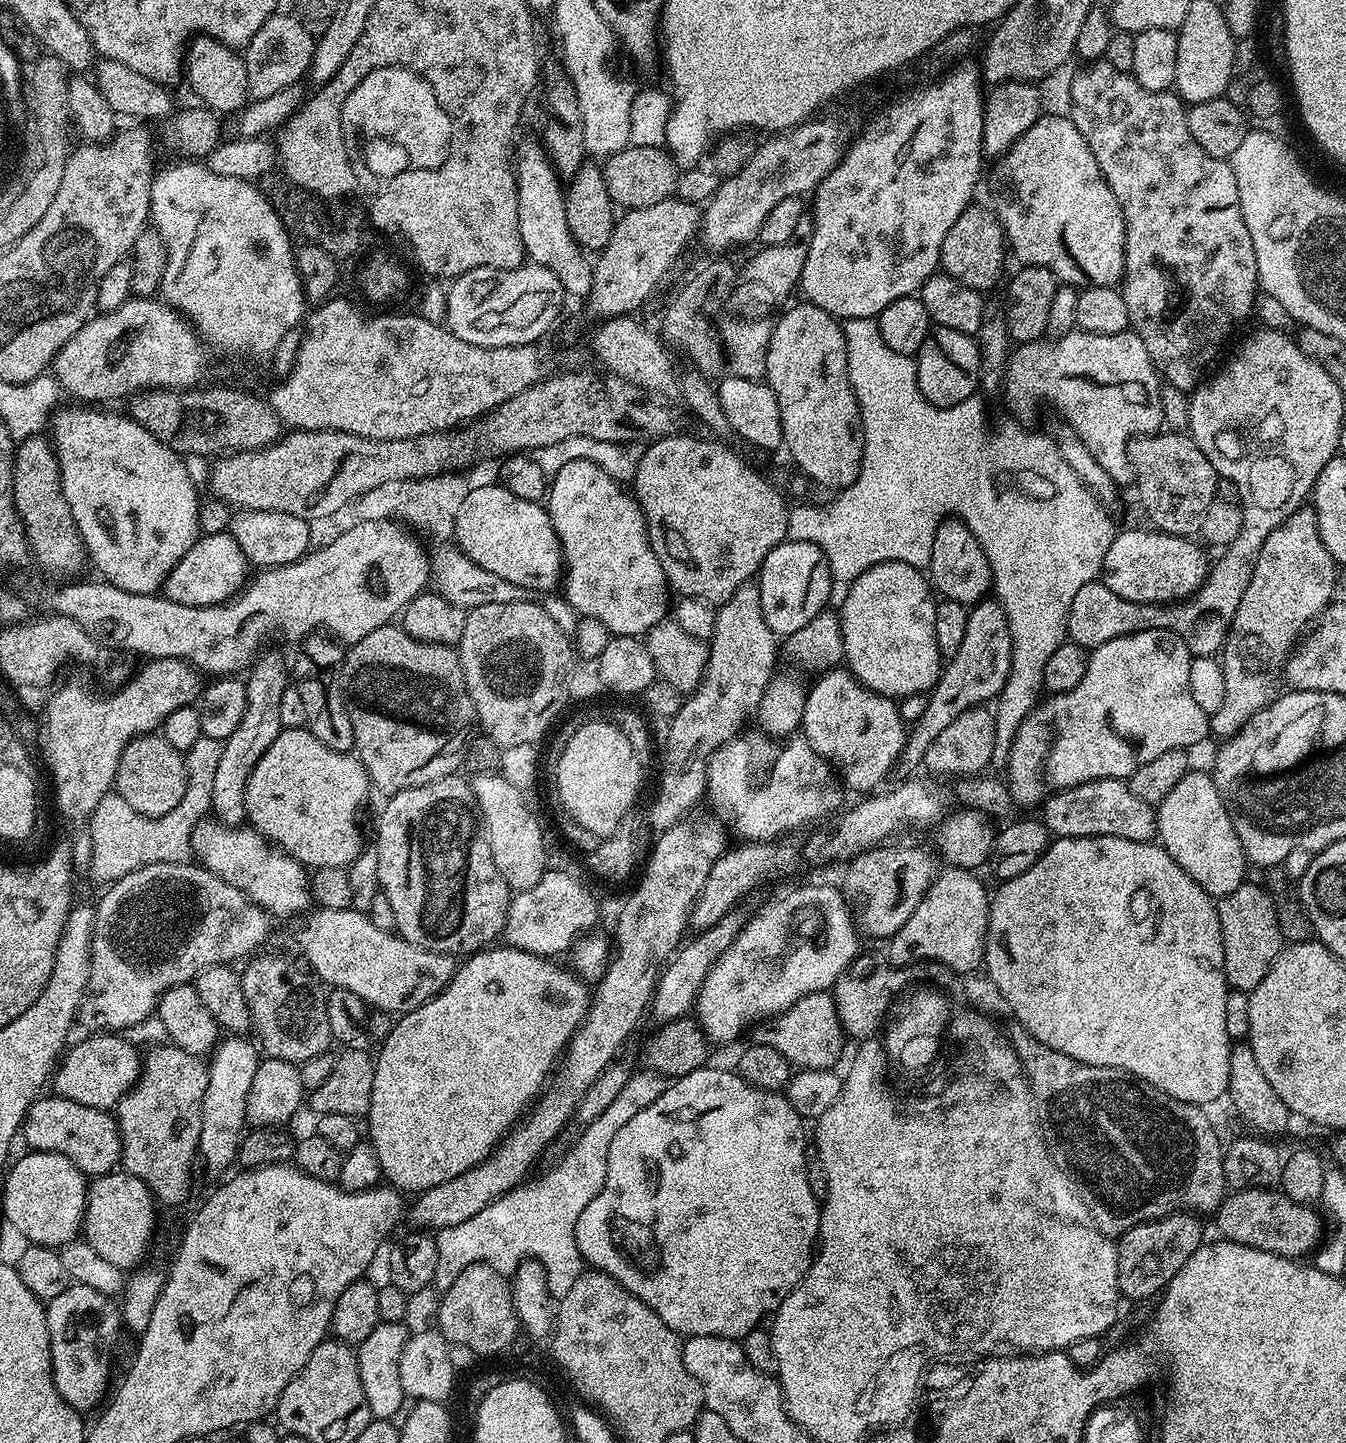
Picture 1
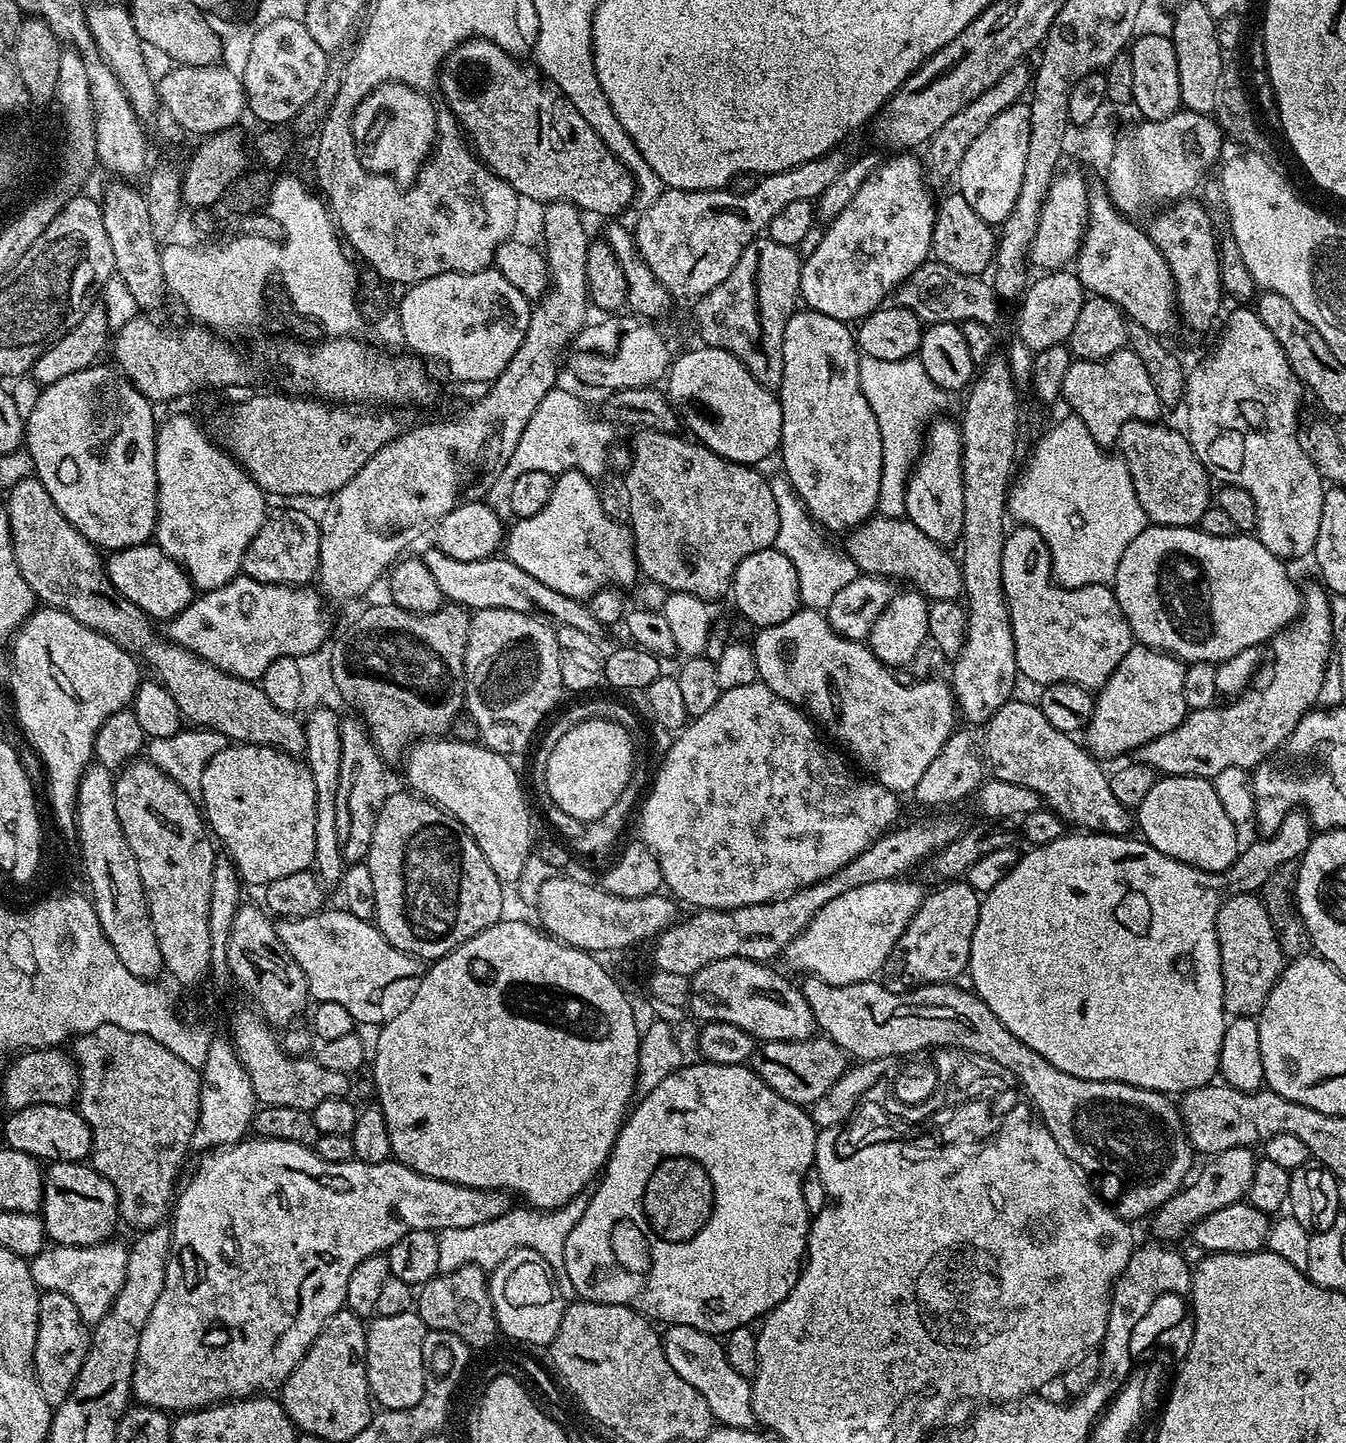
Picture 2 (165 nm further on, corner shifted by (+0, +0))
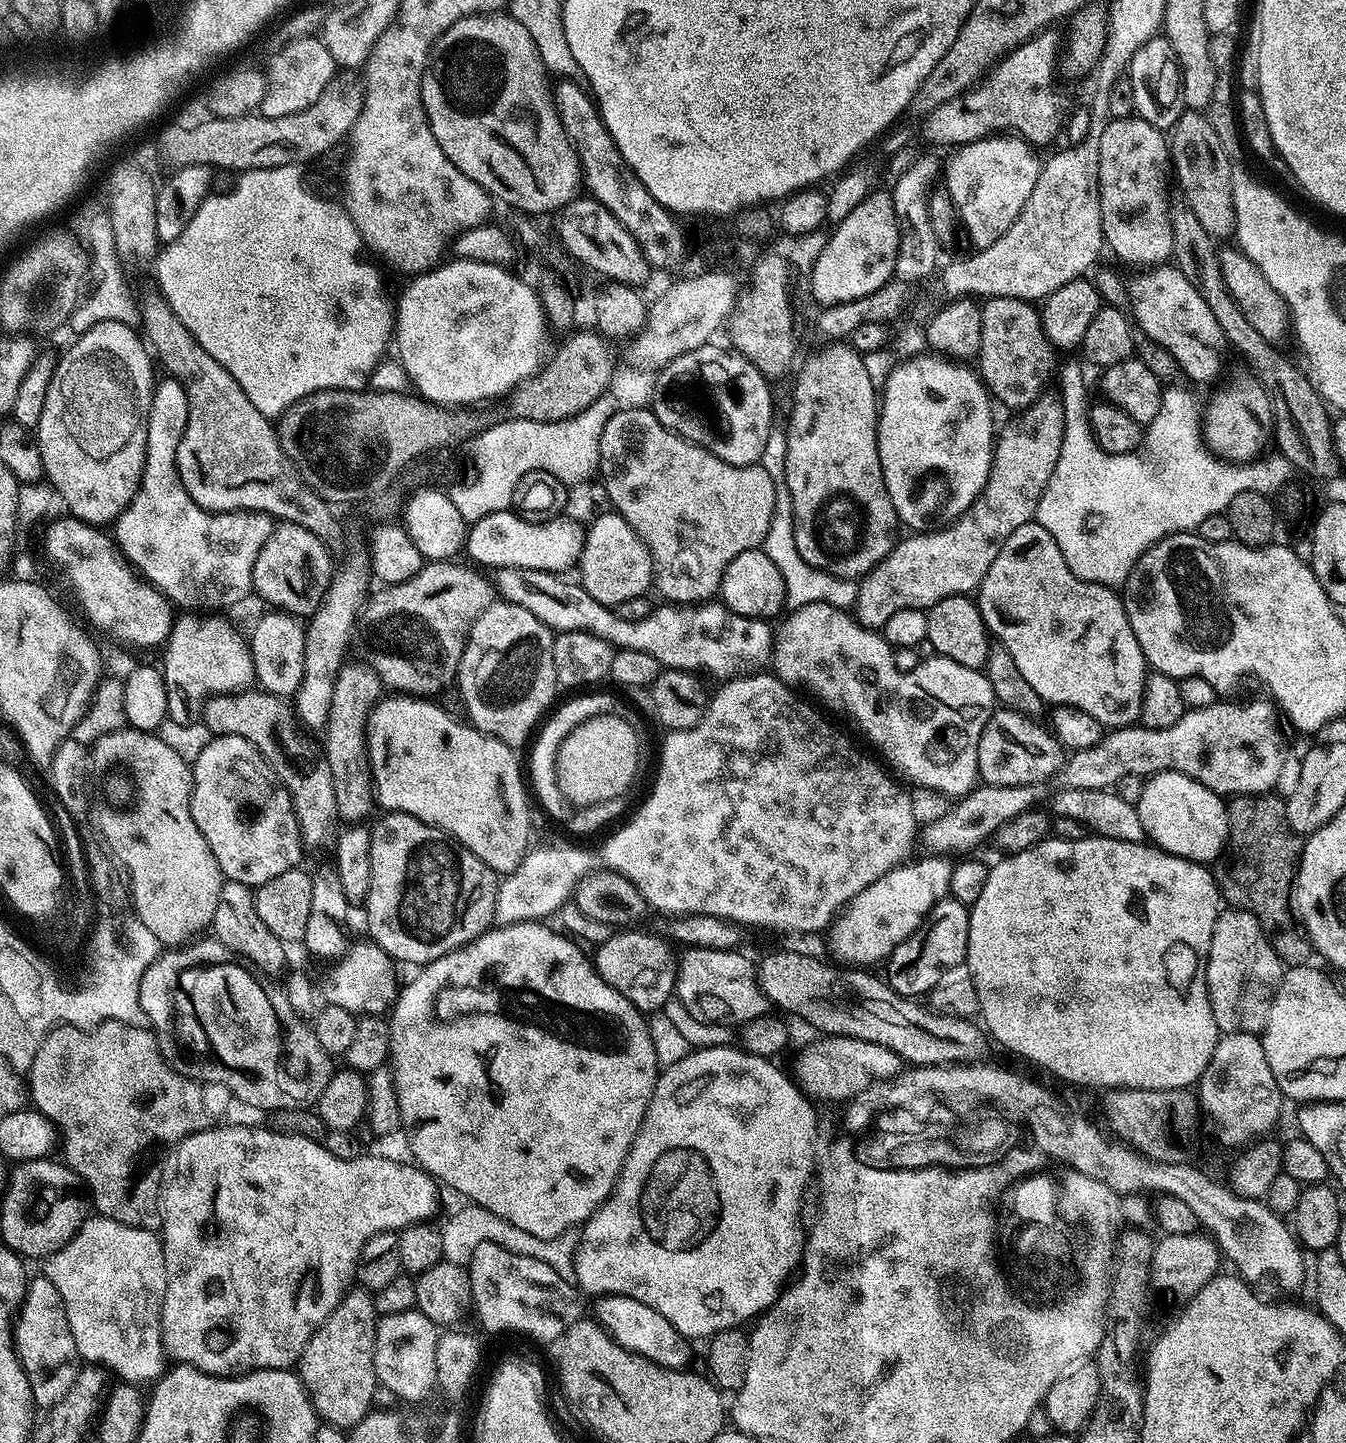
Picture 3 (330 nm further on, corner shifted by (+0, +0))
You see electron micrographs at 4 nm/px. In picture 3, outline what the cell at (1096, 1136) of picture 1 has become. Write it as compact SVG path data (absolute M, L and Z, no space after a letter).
M772 952L769 956L762 957L760 964L758 960L754 971L762 994L773 1009L789 1017L797 1016L798 1019L805 1020L824 1036L853 1036L866 1042L878 1042L878 1046L894 1050L901 1061L912 1066L956 1066L961 1062L979 1061L976 1059L983 1054L984 1040L986 1041L985 1029L979 1023L971 1019L943 1016L928 1006L919 1008L915 999L900 996L881 977L879 980L878 977L871 976L868 973L871 971L832 964L823 964L818 957L803 956L800 952Z

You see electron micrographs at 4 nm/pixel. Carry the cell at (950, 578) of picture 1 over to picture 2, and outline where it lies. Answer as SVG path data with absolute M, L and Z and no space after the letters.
M937 418L931 421L930 427L926 432L926 439L922 445L922 455L919 460L916 461L910 475L907 484L904 485L904 516L914 526L918 526L918 529L922 530L923 534L926 534L927 538L932 538L934 542L943 545L950 546L956 540L959 541L964 534L964 446L962 438L960 437L960 425L948 421L948 418Z

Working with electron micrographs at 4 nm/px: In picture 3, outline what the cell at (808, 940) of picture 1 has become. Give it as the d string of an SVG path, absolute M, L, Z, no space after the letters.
M942 854L927 855L916 862L901 862L882 874L878 882L866 886L866 890L862 890L862 894L858 894L832 921L830 933L832 932L832 948L836 951L837 961L848 966L872 966L868 964L875 960L885 961L903 940L910 938L910 934L921 925L933 905L947 897L953 861Z

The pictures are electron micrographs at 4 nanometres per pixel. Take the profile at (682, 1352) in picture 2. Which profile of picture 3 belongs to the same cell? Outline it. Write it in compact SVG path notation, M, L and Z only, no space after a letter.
M601 1295L596 1304L594 1320L611 1337L613 1343L622 1346L634 1356L641 1356L655 1364L661 1364L667 1368L683 1369L688 1360L688 1348L685 1337L658 1314L658 1310L650 1310L642 1302L638 1302L629 1296Z

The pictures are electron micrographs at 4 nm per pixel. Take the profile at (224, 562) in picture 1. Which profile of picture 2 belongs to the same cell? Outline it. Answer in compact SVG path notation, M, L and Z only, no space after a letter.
M155 542L139 544L133 548L117 548L107 557L108 580L116 587L117 596L134 602L153 621L173 620L179 612L186 610L194 598L194 585L184 567L172 560Z

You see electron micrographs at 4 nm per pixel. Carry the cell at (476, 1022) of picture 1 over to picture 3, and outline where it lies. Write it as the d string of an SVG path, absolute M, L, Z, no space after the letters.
M529 922L527 924L505 924L503 926L489 927L487 932L476 937L476 939L465 944L463 948L456 948L452 952L446 953L442 958L432 960L429 964L423 965L420 972L408 985L399 989L394 1001L394 1007L390 1012L390 1027L392 1029L392 1051L390 1053L390 1075L396 1085L396 1097L398 1098L398 1108L400 1110L399 1123L404 1124L408 1131L408 1148L416 1158L415 1163L423 1171L427 1172L433 1180L444 1184L448 1188L453 1188L456 1192L461 1192L465 1201L478 1205L480 1208L490 1210L498 1218L510 1222L510 1226L518 1226L518 1230L526 1230L526 1234L534 1234L534 1238L543 1240L553 1240L558 1234L562 1234L567 1228L575 1228L583 1225L585 1220L589 1220L592 1215L600 1209L601 1204L608 1199L612 1188L616 1185L616 1180L620 1176L620 1171L624 1165L624 1160L628 1156L630 1146L638 1134L638 1130L644 1121L646 1110L650 1106L650 1098L654 1094L654 1086L658 1075L658 1065L654 1054L654 1042L650 1042L648 1033L648 1022L642 1013L635 1008L630 1001L622 998L618 990L606 983L592 967L591 961L582 956L578 945L572 940L567 940L564 936L559 936L556 932L551 932L544 922Z

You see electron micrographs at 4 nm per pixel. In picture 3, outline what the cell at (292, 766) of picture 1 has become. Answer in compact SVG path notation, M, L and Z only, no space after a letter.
M213 735L202 754L198 754L191 765L191 770L192 817L198 830L202 830L221 873L227 879L239 884L259 886L270 882L270 878L278 878L278 874L286 874L286 870L301 863L302 841L292 805L292 794L276 777L275 770L264 761L264 755L257 752L250 742L246 742L246 738Z

